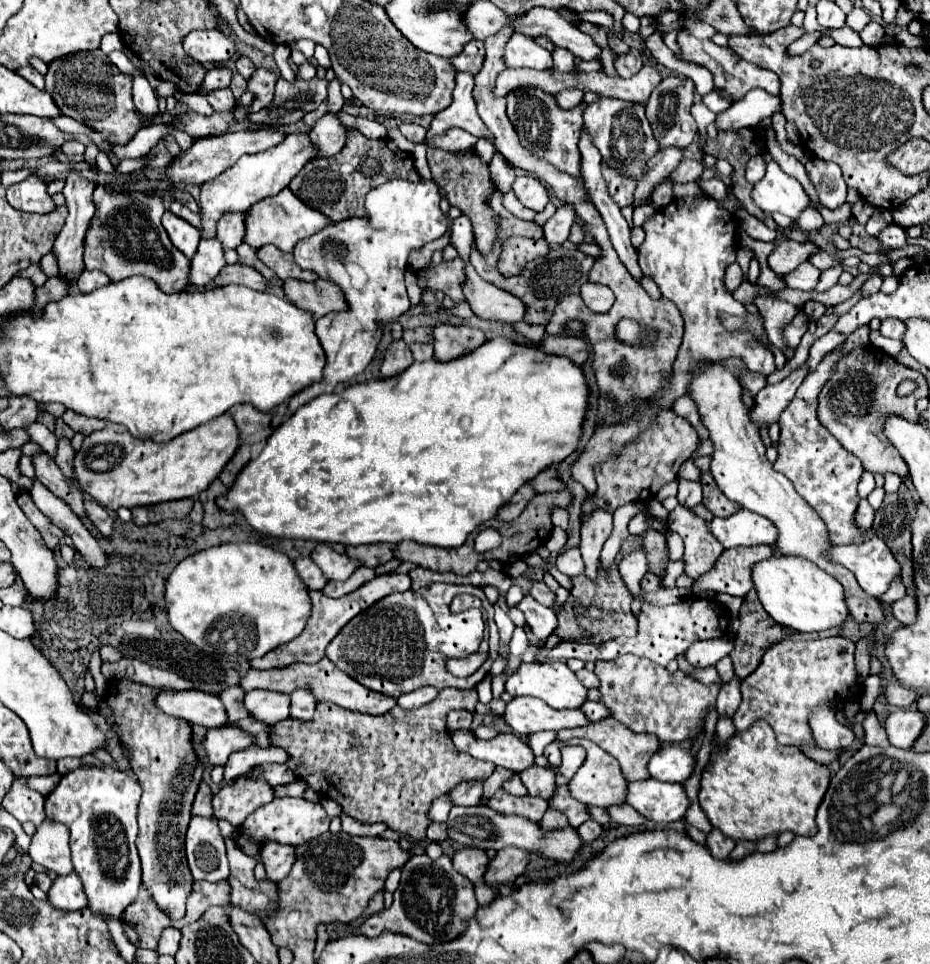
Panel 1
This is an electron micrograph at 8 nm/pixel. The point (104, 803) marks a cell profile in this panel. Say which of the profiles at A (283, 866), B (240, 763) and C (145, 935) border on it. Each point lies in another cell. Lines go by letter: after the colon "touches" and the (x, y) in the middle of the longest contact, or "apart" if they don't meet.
A: apart
B: apart
C: touches (130, 903)

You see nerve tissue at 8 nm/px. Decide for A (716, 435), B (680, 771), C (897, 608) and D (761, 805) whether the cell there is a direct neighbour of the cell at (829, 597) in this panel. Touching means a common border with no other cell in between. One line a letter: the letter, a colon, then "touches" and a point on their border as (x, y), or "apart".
A: touches (826, 572)
B: apart
C: apart
D: apart

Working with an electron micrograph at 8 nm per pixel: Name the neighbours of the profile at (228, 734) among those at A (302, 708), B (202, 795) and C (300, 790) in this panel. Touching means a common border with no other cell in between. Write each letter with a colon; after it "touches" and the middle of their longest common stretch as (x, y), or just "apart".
A: apart
B: apart
C: apart

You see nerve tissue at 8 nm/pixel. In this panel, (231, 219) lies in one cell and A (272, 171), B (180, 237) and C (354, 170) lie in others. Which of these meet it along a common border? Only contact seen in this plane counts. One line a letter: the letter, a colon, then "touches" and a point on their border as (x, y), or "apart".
A: touches (223, 214)
B: apart
C: apart

